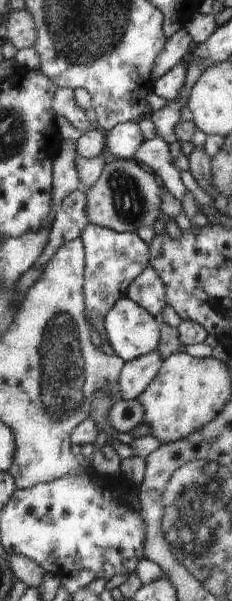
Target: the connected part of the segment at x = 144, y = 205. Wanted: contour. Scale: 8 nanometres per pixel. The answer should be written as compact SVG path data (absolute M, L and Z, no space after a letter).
M113 159L104 166L100 179L86 192L86 214L91 224L117 232L137 231L139 227L153 227L162 218L161 190L154 174L134 160Z

